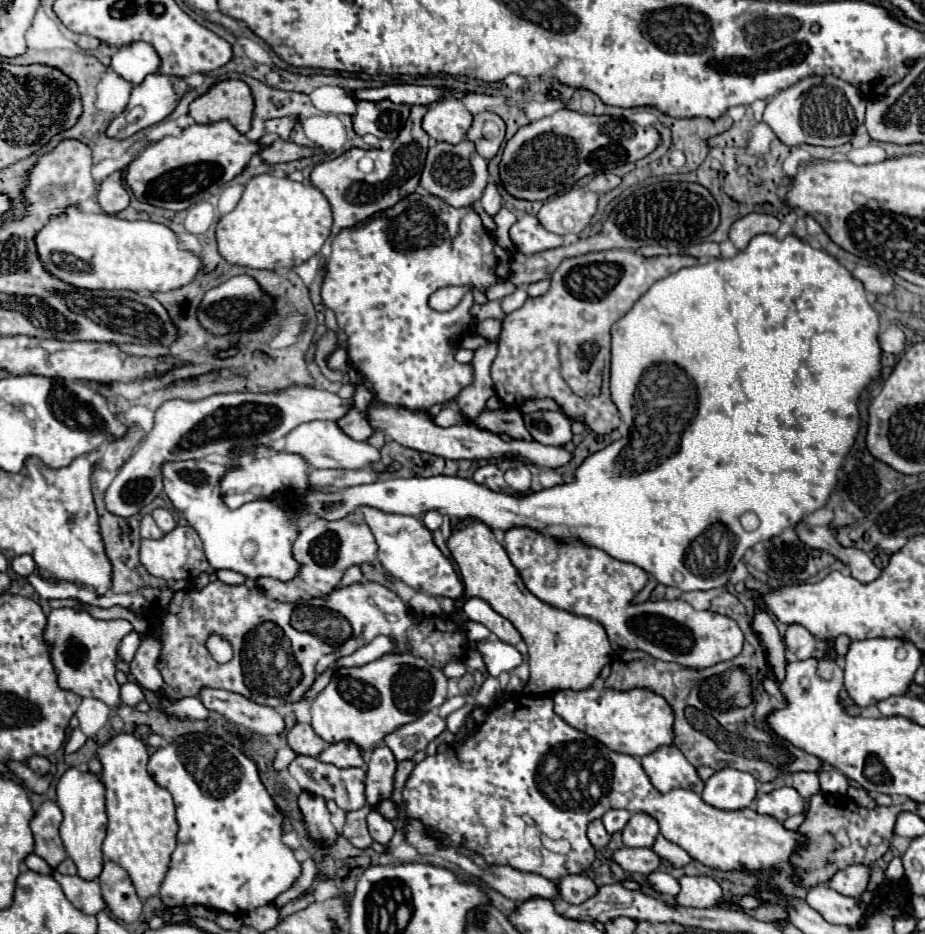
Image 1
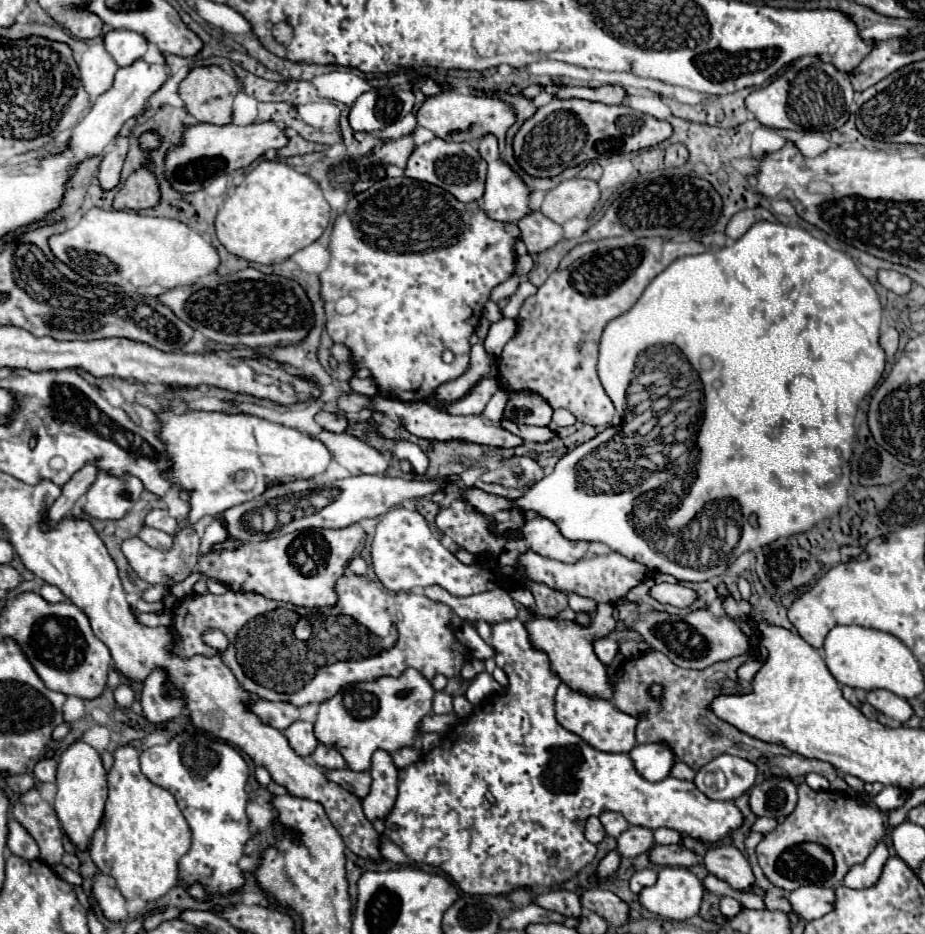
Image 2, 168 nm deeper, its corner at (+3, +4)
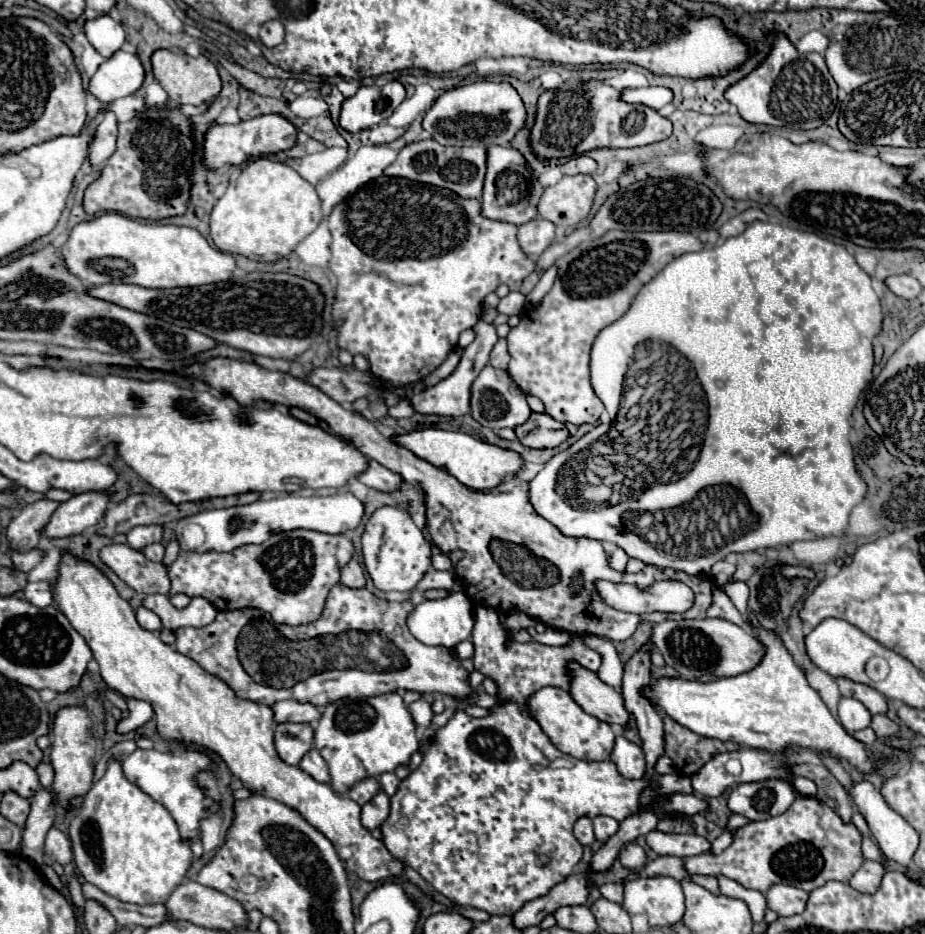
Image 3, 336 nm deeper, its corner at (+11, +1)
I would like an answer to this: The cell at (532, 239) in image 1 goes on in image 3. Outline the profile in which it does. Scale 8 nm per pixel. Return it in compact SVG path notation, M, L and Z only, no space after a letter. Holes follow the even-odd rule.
M537 216L535 220L519 226L517 240L529 256L539 256L555 240L555 224Z

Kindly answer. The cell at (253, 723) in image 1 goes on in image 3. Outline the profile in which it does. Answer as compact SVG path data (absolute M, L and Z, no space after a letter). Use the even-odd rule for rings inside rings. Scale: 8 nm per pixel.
M283 700L273 706L275 722L317 722L321 710L311 702L297 702L297 700Z

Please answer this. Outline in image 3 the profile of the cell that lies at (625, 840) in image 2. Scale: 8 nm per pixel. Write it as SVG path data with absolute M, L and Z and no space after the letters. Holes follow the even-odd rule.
M629 842L621 848L619 852L619 862L623 864L623 868L627 870L637 870L637 868L643 868L647 864L647 854L645 850L635 844L635 842Z

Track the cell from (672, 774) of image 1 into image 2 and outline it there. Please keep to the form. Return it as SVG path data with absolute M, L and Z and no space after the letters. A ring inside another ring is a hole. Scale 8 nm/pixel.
M651 743L651 745L637 745L631 749L629 757L635 763L635 769L647 781L663 781L663 777L671 775L675 761L675 753L669 745Z

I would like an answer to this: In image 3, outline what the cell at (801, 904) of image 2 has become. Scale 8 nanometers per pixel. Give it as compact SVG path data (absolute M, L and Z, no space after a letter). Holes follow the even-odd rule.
M773 884L765 892L765 902L767 908L777 912L779 916L793 916L805 910L807 892L789 884Z

